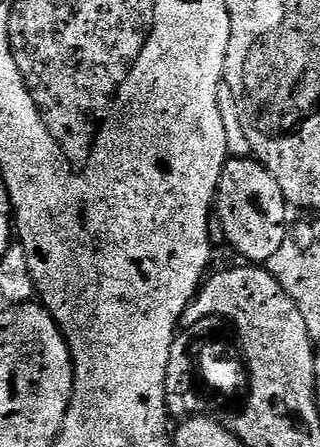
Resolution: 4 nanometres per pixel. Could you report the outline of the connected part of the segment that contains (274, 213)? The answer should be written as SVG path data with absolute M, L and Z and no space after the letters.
M234 156L226 161L216 191L216 226L222 229L226 242L239 254L239 259L250 264L266 264L269 258L283 253L288 231L286 231L288 203L280 184L253 157Z

